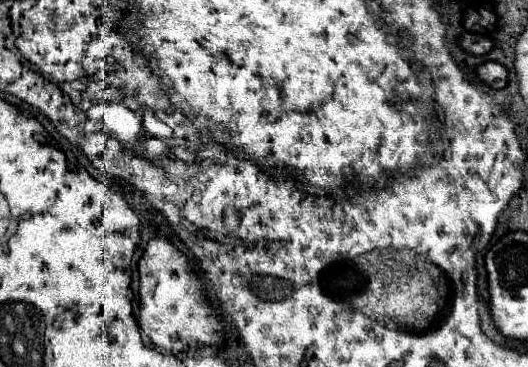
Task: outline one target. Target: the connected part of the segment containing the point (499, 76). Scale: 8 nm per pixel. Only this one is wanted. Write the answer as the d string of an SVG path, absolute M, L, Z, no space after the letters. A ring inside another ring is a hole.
M493 61L483 63L483 65L477 67L475 73L477 73L477 77L479 77L485 85L489 85L491 89L503 89L503 87L507 85L507 71L505 71L505 67L499 65L499 63L493 63Z

